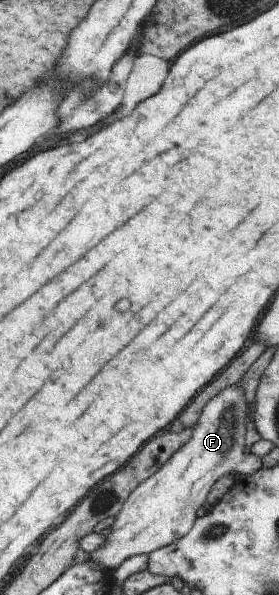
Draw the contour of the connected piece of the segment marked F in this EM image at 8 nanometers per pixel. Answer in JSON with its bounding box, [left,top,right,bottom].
[84,384,261,573]

